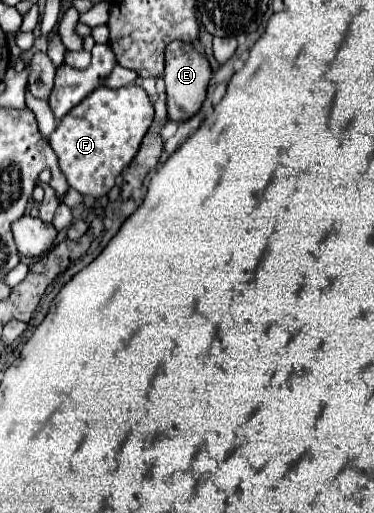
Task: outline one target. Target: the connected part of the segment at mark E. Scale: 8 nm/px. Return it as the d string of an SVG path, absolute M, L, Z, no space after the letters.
M179 40L171 42L165 50L165 72L163 72L163 80L167 86L167 110L169 110L169 118L171 120L185 120L191 118L199 112L203 100L205 100L205 92L207 92L207 84L211 78L211 66L209 60L197 50L195 44L183 44Z

